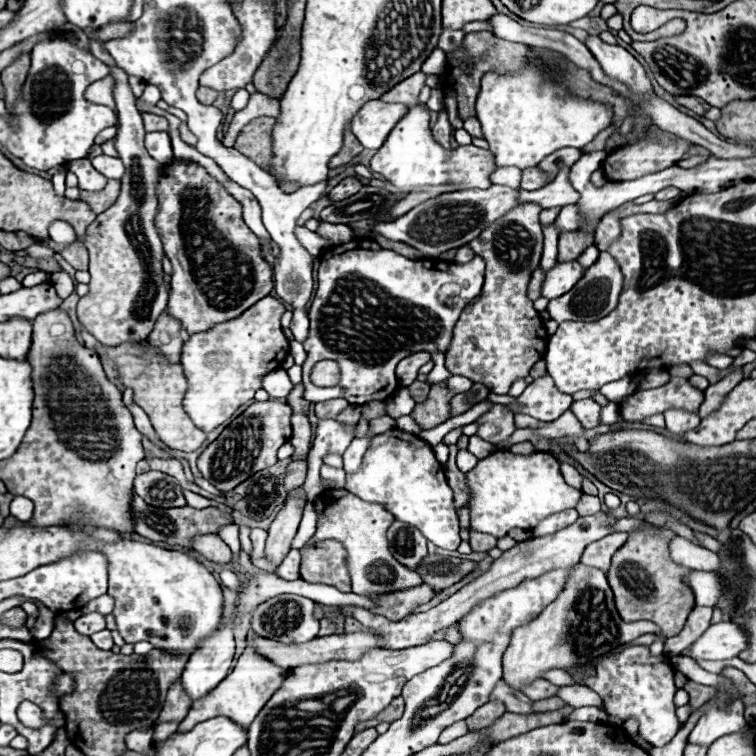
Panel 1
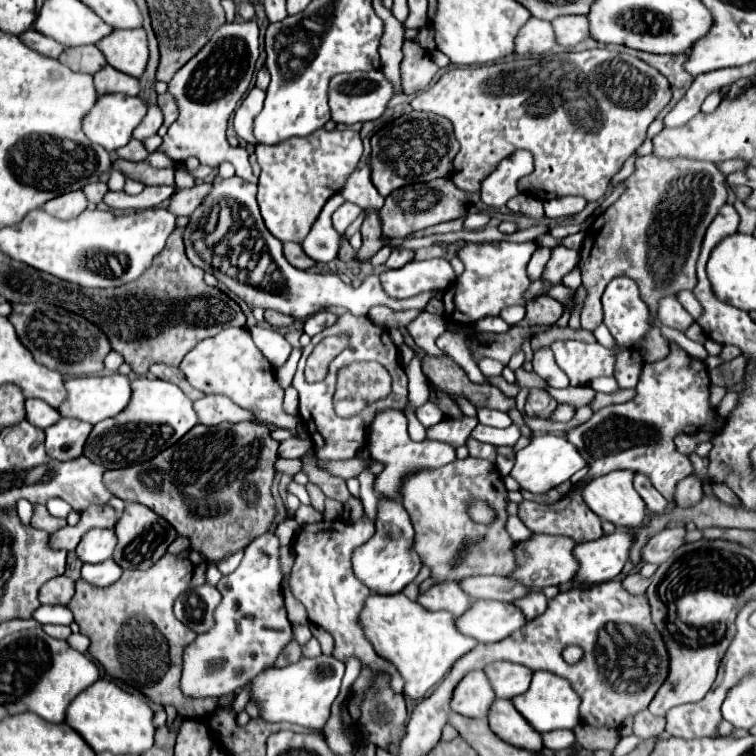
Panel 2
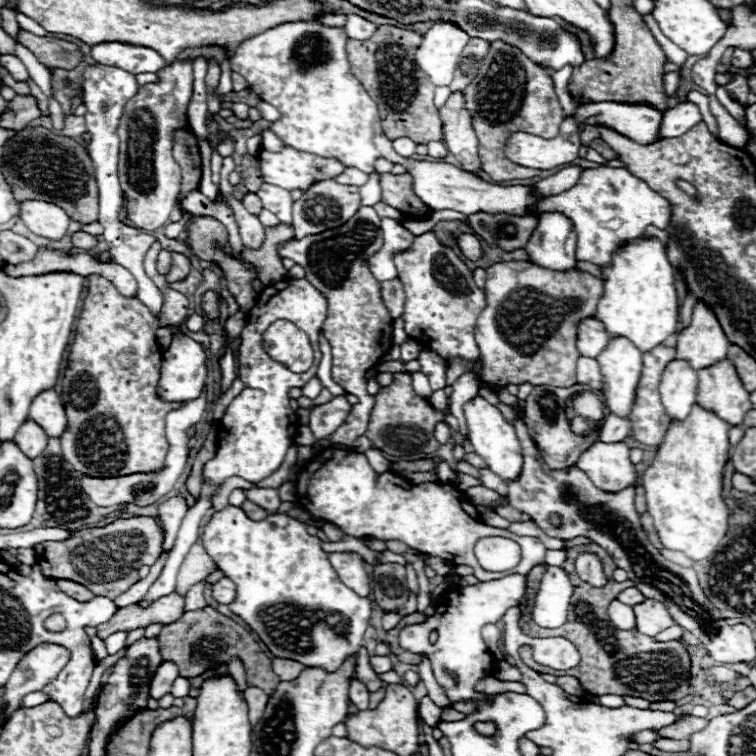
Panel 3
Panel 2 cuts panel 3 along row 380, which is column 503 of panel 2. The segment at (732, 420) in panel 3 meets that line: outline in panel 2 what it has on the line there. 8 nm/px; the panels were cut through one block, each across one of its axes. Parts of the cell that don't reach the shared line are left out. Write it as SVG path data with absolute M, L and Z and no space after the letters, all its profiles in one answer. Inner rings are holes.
M496 698L494 706L490 706L488 714L490 730L504 742L524 748L524 750L542 750L542 734L538 734L524 716L514 708L514 704L506 698Z

